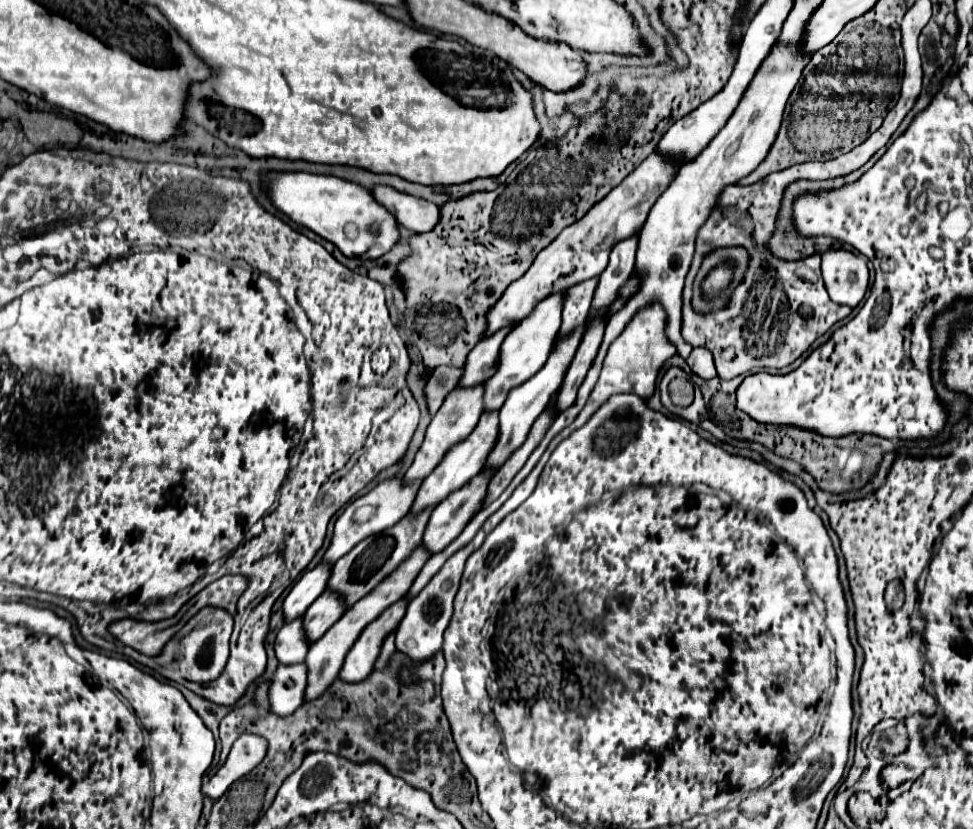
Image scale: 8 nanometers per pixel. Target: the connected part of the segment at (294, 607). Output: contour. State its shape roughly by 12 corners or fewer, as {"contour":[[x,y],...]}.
{"contour":[[333,565],[303,573],[285,597],[285,621],[301,617],[327,589]]}

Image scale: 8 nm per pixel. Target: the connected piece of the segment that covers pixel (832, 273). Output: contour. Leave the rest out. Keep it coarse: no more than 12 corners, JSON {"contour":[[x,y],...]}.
{"contour":[[827,251],[821,271],[829,297],[857,307],[869,285],[865,259]]}

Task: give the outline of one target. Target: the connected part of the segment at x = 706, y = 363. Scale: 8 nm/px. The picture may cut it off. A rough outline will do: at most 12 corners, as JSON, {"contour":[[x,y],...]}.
{"contour":[[695,347],[687,365],[701,379],[717,377],[713,355],[705,347]]}

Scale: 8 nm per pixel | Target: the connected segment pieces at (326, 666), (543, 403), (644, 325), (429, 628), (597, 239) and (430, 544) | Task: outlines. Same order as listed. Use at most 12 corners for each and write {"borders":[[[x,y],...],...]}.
{"borders":[[[423,543],[309,647],[305,701],[339,675],[361,631],[427,563]],[[587,323],[555,343],[545,367],[513,387],[485,467],[501,467],[559,391]],[[649,303],[611,343],[585,407],[583,427],[615,393],[653,395],[675,345],[667,311]],[[549,455],[411,599],[395,645],[413,661],[441,649],[467,557],[533,493]],[[651,153],[563,229],[487,315],[483,337],[601,275],[677,167]],[[493,469],[435,507],[423,535],[443,551],[481,509]]]}

